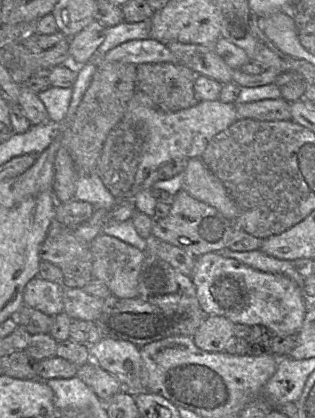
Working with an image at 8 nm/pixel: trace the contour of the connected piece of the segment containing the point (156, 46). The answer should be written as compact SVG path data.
M154 39L132 40L104 54L100 62L121 62L134 65L145 63L178 64L178 58L163 44Z

